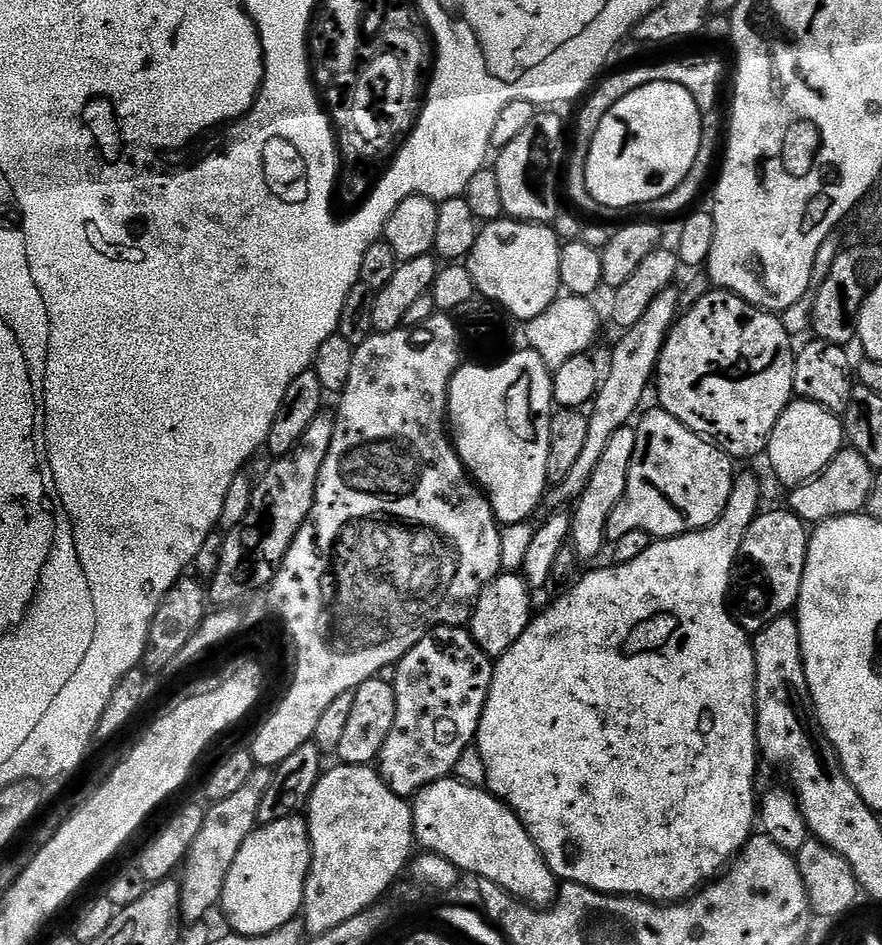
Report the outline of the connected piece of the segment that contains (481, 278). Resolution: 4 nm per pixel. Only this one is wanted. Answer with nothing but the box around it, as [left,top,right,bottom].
[466,218,562,322]

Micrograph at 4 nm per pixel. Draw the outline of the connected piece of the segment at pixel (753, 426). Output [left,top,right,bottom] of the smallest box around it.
[654,310,796,458]

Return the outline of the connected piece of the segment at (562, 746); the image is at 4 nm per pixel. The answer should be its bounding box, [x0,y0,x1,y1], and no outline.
[474,474,762,902]

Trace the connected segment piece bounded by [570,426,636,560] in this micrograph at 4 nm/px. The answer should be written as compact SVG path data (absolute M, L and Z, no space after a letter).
M625 426L616 431L614 438L610 438L609 444L606 445L602 458L598 458L598 466L594 466L594 474L590 474L590 482L586 482L586 490L580 495L579 500L575 501L571 509L570 548L576 551L576 556L580 560L592 560L603 548L605 551L608 519L626 490L626 478L630 470L630 462L634 458L635 445L635 427Z

